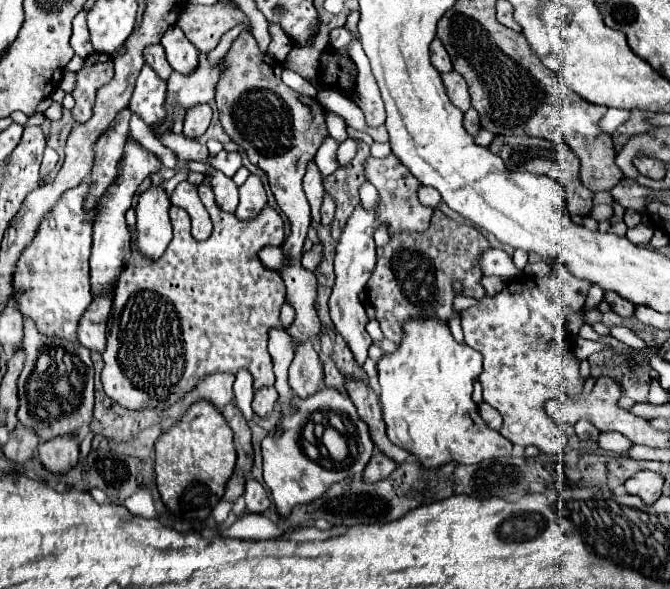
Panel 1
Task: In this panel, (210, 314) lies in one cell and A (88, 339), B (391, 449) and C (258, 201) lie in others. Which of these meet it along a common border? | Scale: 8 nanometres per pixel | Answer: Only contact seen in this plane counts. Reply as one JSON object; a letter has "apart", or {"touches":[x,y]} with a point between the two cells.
{"A":{"touches":[107,324]},"B":"apart","C":{"touches":[249,218]}}

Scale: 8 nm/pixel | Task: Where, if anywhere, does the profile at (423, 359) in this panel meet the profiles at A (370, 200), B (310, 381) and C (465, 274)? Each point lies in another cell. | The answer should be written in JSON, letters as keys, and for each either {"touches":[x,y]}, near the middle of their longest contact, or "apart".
{"A":"apart","B":"apart","C":{"touches":[421,317]}}

